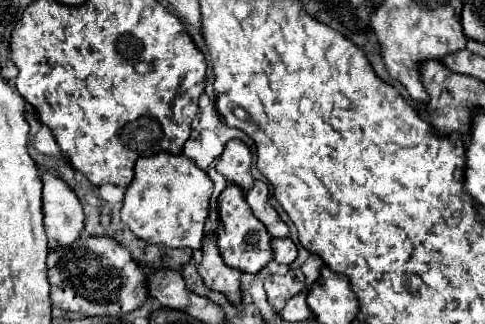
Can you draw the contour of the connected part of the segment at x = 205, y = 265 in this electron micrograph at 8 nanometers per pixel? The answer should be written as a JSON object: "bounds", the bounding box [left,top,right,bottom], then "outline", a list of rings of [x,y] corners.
{"bounds":[197,236,241,304],"outline":[[[209,236],[203,238],[203,258],[197,270],[209,288],[223,292],[233,304],[241,304],[241,290],[239,290],[241,272],[223,262],[215,240],[211,240]]]}

